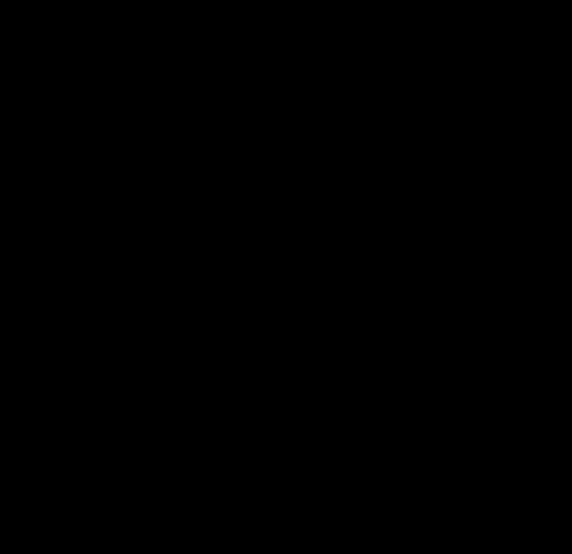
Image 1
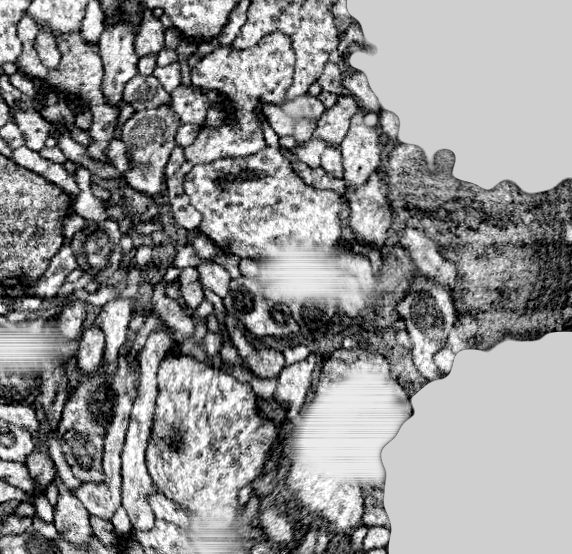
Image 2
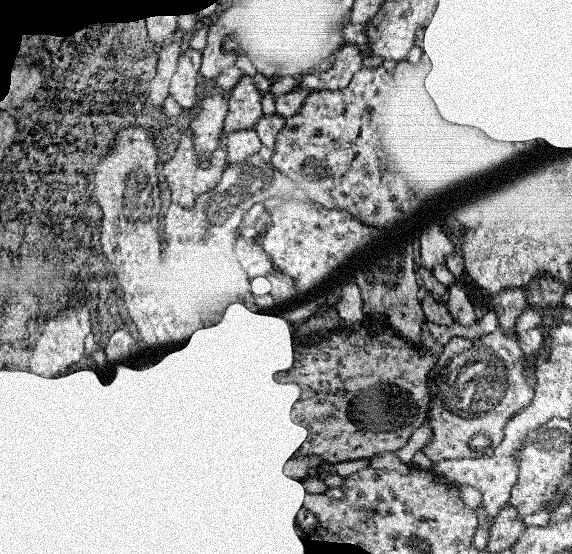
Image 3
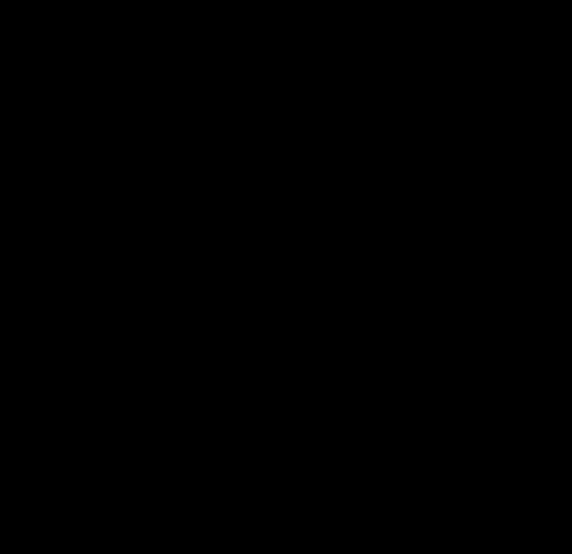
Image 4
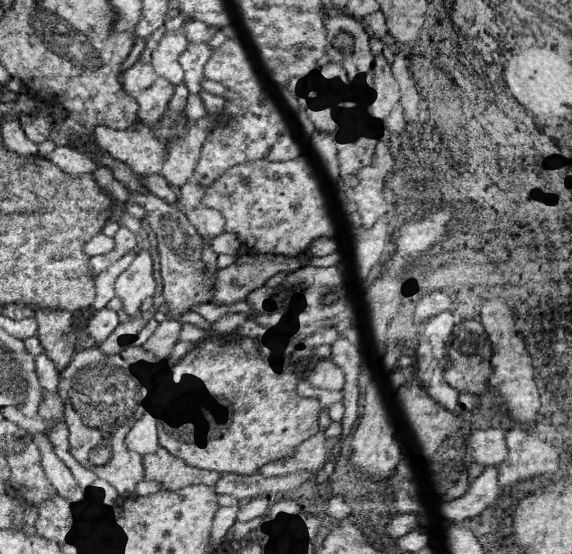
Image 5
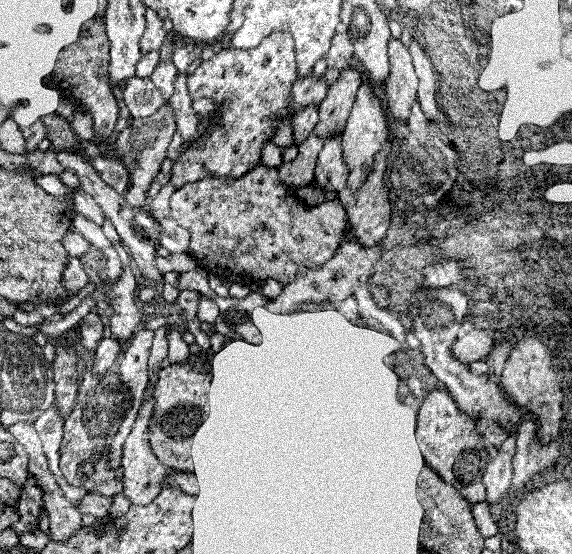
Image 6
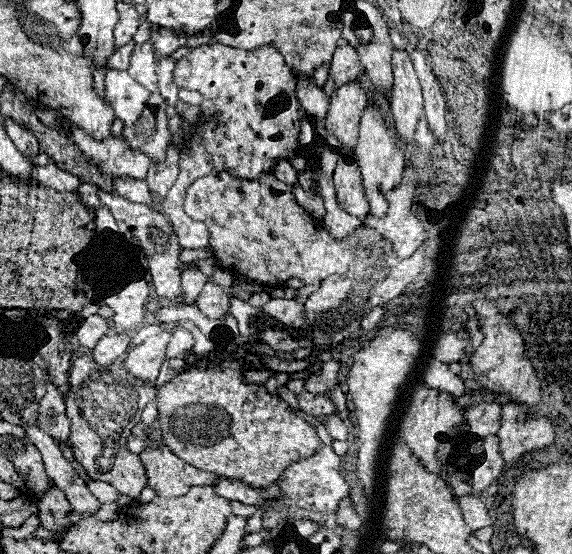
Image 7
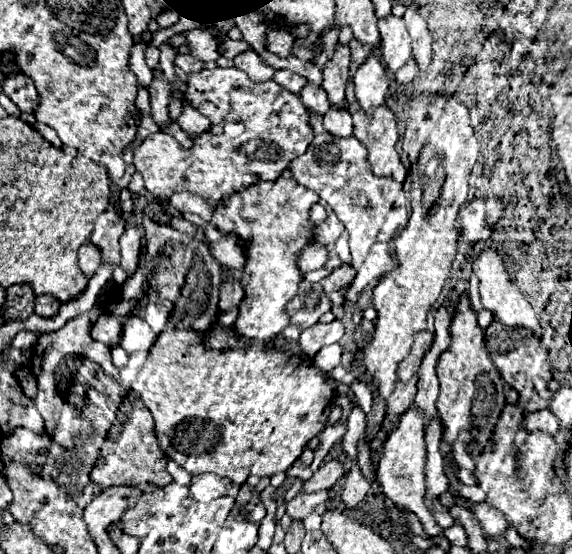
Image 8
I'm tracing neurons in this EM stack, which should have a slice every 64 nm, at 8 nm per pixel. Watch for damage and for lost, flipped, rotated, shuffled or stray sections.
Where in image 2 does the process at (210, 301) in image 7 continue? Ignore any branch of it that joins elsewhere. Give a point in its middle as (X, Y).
(190, 282)

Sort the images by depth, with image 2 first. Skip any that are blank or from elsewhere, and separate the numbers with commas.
2, 6, 7, 5, 3, 8

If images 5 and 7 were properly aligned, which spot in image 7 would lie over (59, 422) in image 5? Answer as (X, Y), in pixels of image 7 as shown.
(61, 425)

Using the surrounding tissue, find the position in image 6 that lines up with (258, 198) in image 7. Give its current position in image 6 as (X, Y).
(245, 195)

